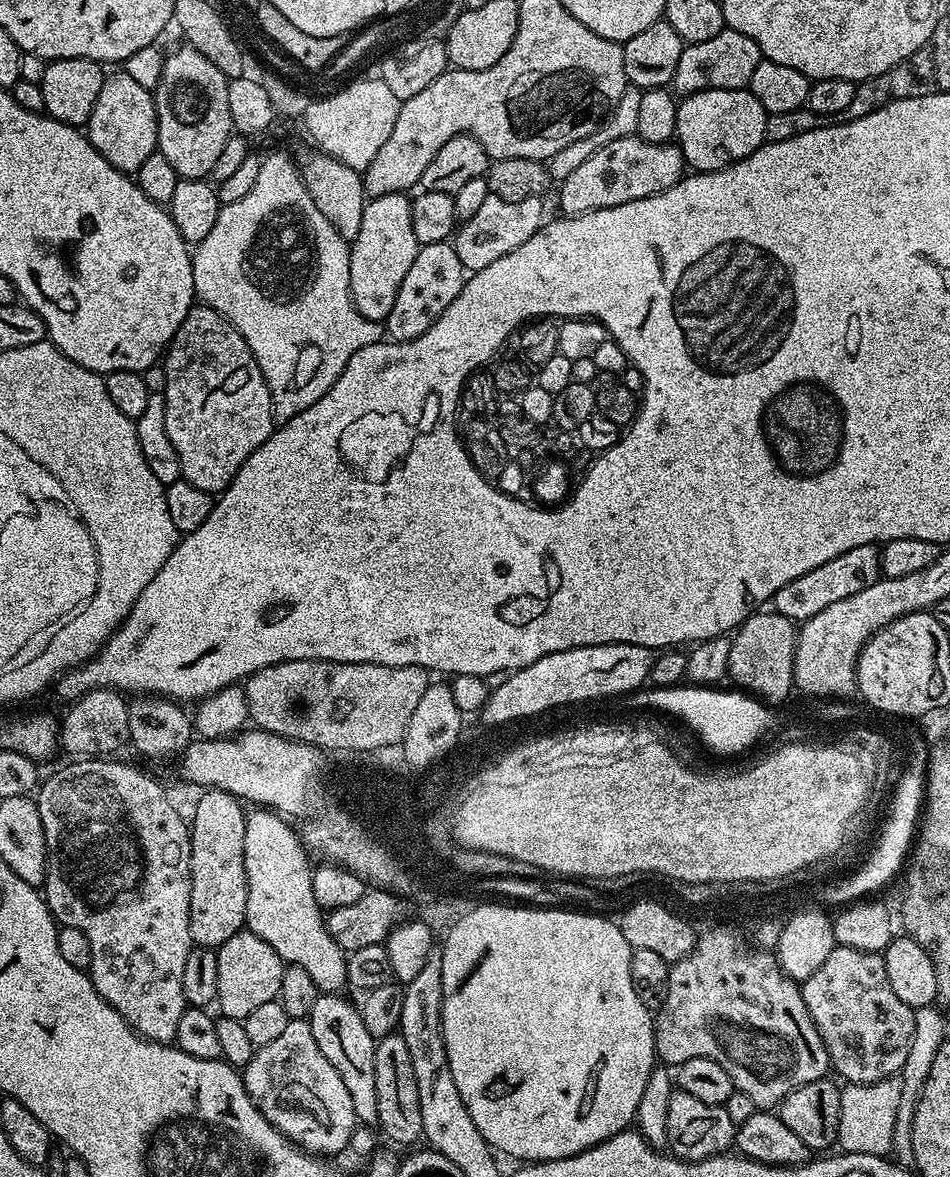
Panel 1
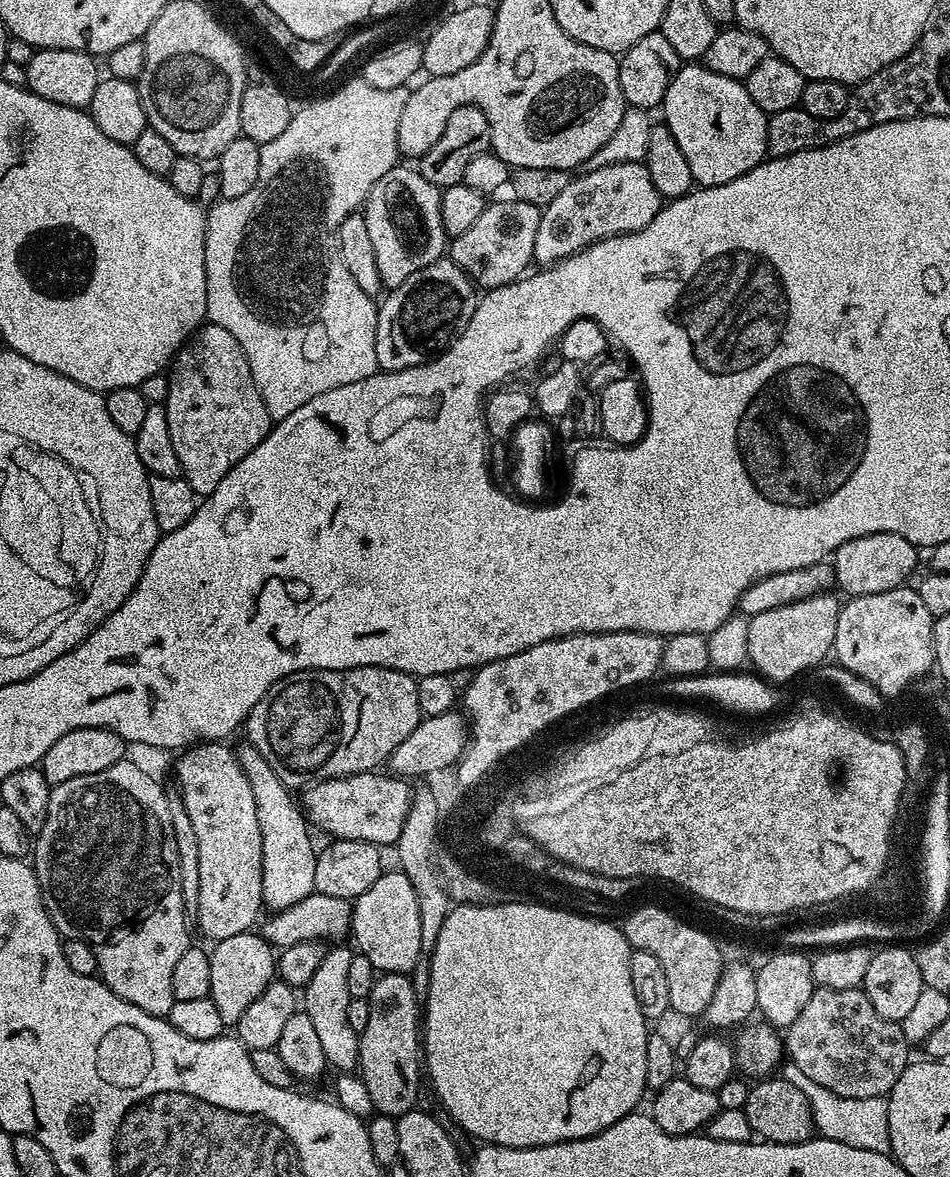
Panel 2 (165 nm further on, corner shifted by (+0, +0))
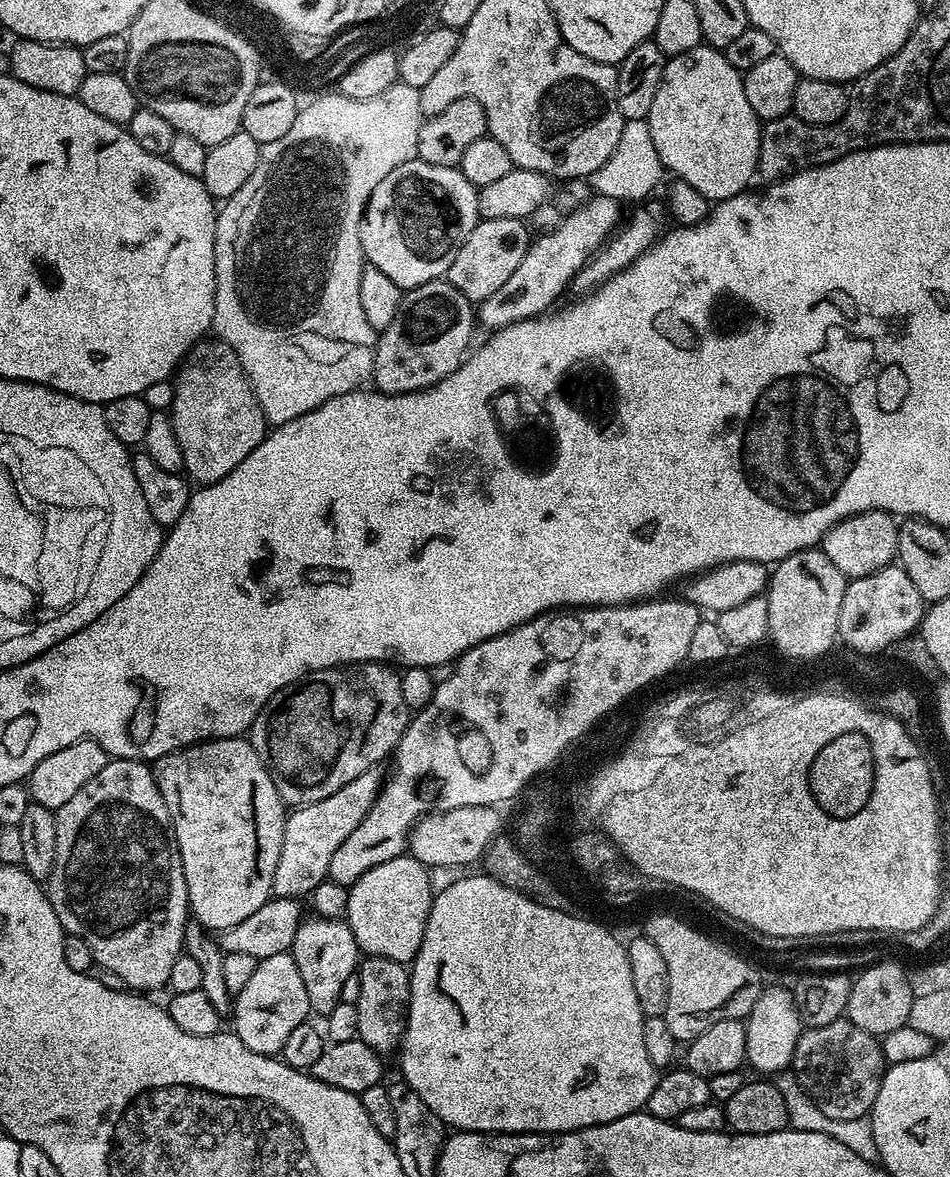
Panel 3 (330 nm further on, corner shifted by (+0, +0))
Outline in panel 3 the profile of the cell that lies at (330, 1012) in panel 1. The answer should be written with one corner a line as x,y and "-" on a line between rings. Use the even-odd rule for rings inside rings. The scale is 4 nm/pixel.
315,914
301,919
298,932
294,934
291,954
294,962
298,962
298,970
302,973
302,982
306,986
306,998
310,998
312,1012
325,1017
338,1006
342,986
346,978
355,976
362,953
354,934
348,929
347,923
340,918
329,918

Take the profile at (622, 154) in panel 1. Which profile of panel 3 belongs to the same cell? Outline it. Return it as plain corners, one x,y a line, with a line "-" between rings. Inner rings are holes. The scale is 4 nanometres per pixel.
593,195
584,206
565,215
553,232
531,241
526,250
526,258
510,274
510,279
490,298
479,301
478,324
487,330
505,328
514,322
529,320
545,315
553,307
552,303
571,285
572,280
582,270
582,266
604,245
605,240
616,231
621,223
621,201
606,196

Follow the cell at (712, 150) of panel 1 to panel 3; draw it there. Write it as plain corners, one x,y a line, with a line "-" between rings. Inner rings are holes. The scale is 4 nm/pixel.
701,42
694,50
686,50
686,54
678,54
665,63
658,94
654,94
647,121
650,138
654,138
658,158
662,158
665,170
675,179
690,182
690,186
694,186
694,190
698,190
698,194
702,194
709,202
734,198
739,192
745,191
751,185
748,183
752,176
754,180
757,175
762,122
746,99
743,75
737,68
730,66
719,48
709,48

